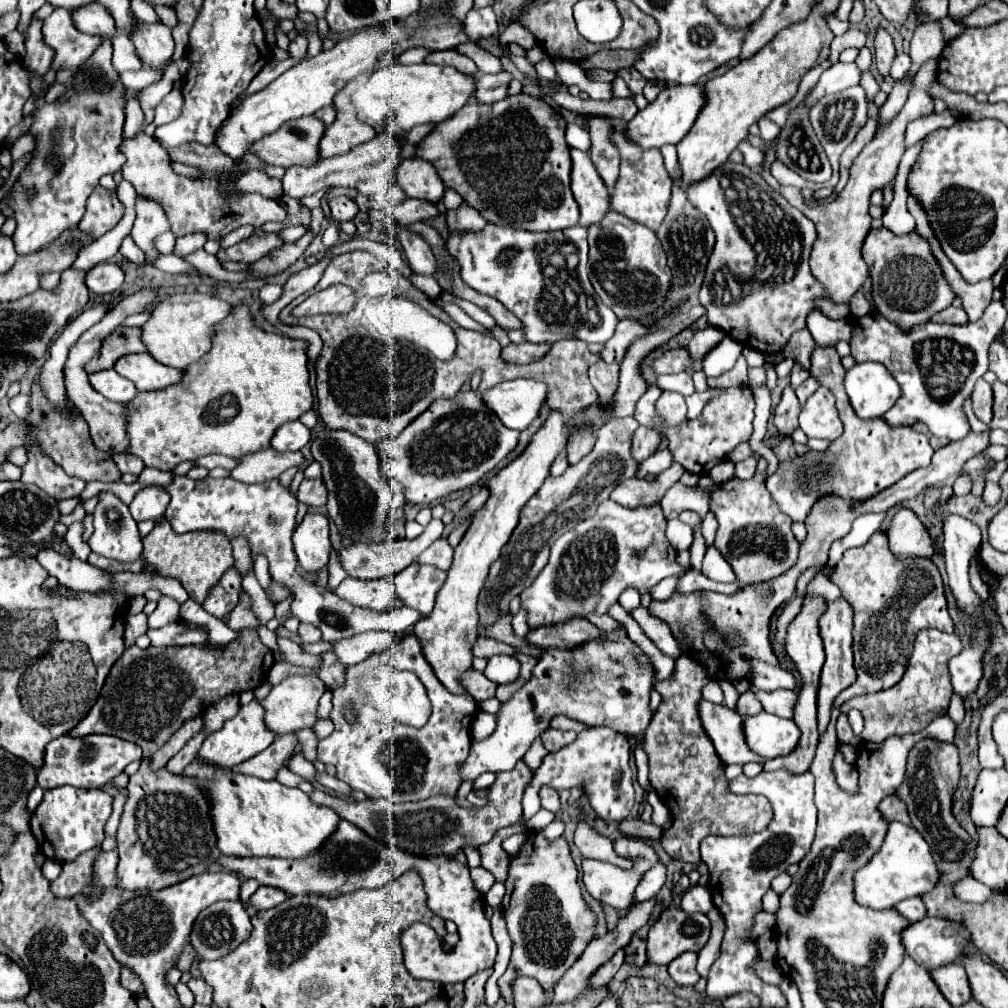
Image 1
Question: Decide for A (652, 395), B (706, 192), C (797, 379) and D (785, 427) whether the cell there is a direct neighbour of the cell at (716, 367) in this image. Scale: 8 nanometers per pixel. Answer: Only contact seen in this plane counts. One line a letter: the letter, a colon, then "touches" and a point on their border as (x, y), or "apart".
A: apart
B: touches (734, 339)
C: apart
D: apart

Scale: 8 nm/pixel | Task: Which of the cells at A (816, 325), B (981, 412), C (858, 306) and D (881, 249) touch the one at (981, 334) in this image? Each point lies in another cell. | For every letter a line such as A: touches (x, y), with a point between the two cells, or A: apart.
A: touches (850, 330)
B: touches (974, 386)
C: touches (863, 315)
D: touches (897, 322)

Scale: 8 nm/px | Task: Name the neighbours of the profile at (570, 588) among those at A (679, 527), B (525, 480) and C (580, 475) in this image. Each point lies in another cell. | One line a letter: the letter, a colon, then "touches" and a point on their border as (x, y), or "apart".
A: touches (668, 539)
B: apart
C: touches (558, 537)

